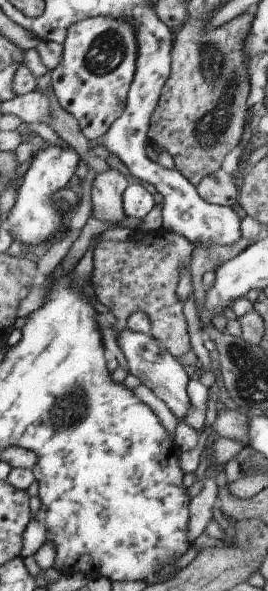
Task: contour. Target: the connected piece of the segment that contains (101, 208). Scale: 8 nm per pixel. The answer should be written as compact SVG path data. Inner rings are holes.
M109 168L95 175L91 186L91 216L117 225L124 219L121 193L127 186L126 179L118 171Z

